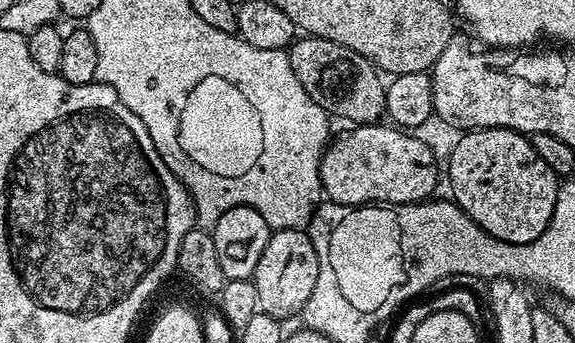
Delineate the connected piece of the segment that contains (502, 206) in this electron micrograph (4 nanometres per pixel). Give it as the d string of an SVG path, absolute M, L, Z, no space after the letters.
M477 128L461 136L448 156L451 199L494 238L511 244L534 242L554 214L558 187L554 170L538 158L531 139L513 128Z

